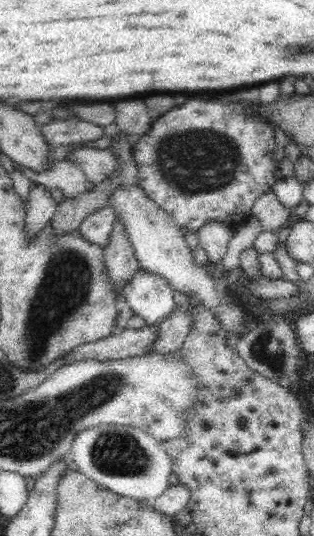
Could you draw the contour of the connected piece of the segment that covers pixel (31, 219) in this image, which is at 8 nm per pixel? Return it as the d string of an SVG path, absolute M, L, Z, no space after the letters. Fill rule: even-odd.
M31 182L30 192L25 202L26 235L28 239L36 237L54 218L59 203L50 194L50 189L42 184Z

